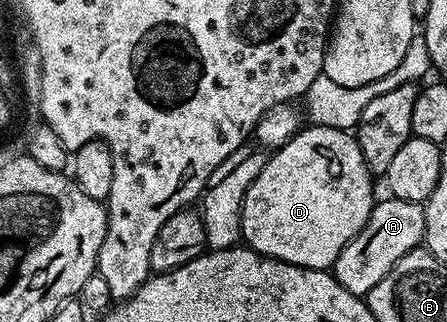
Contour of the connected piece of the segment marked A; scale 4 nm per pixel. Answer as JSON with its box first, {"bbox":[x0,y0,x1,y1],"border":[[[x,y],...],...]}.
{"bbox":[331,195,425,298],"border":[[[392,195],[386,198],[386,201],[378,200],[374,204],[363,231],[359,231],[359,235],[355,235],[343,251],[339,251],[339,259],[335,259],[331,270],[334,279],[356,297],[364,298],[369,294],[371,287],[386,277],[391,267],[403,259],[403,255],[418,248],[425,239],[424,204],[404,201]]]}

